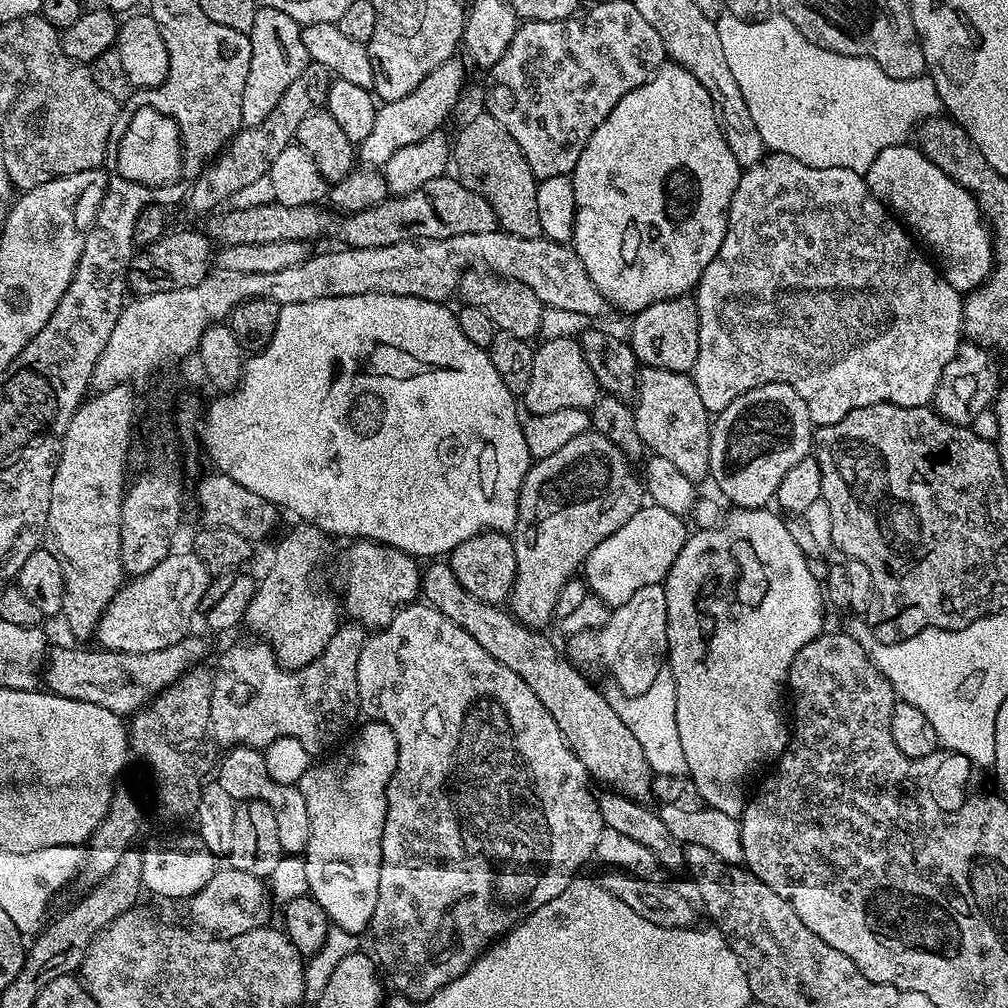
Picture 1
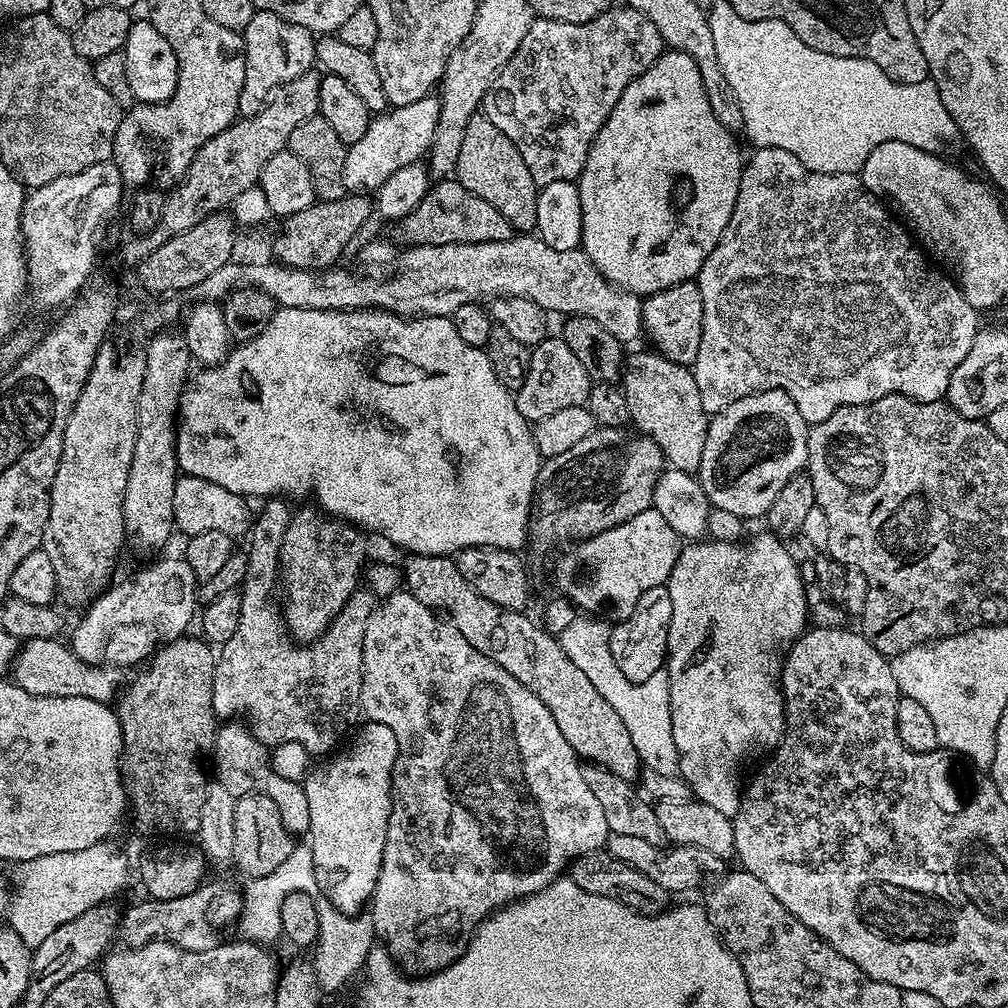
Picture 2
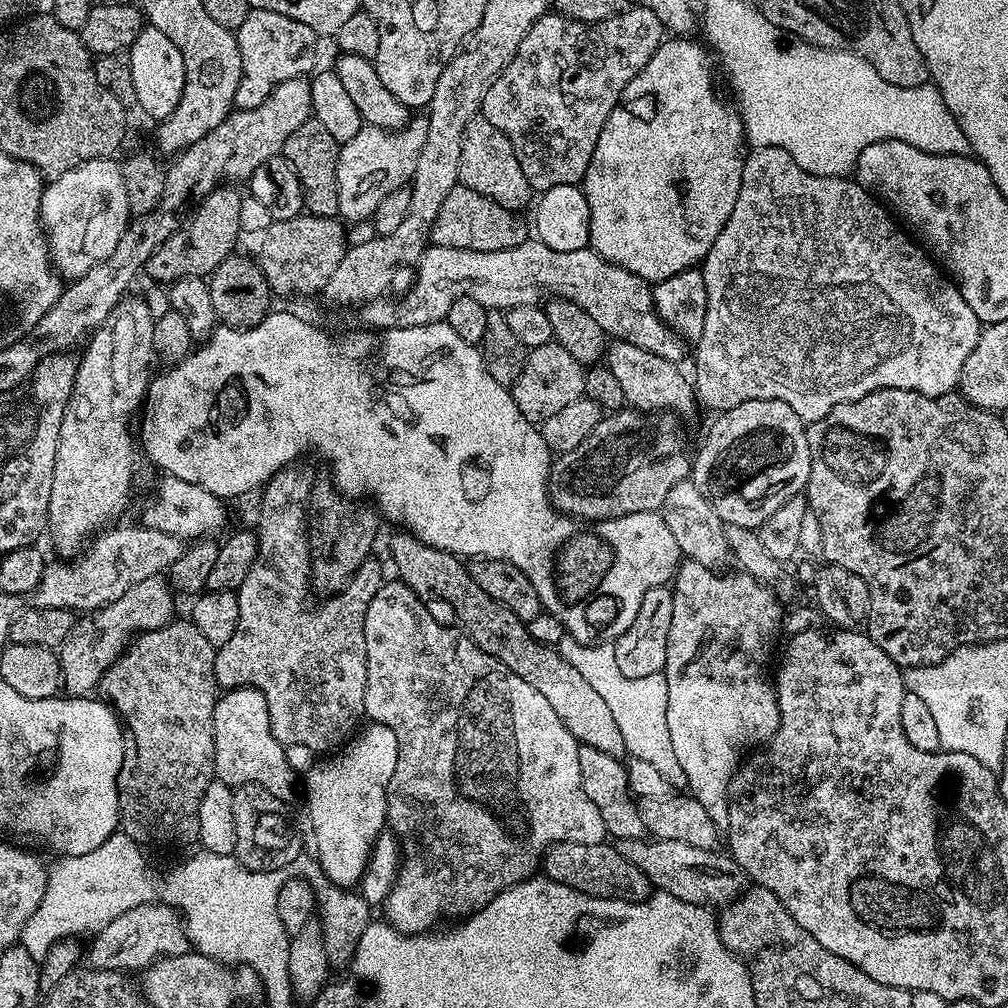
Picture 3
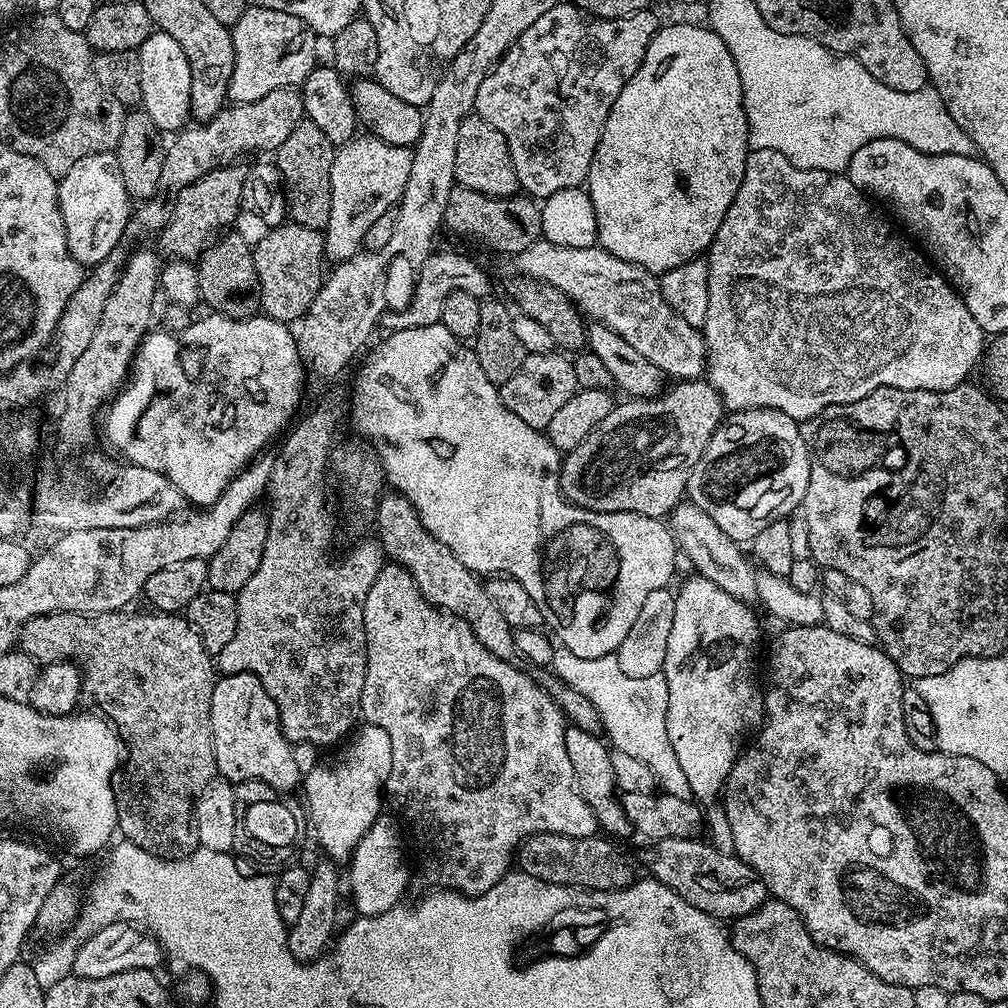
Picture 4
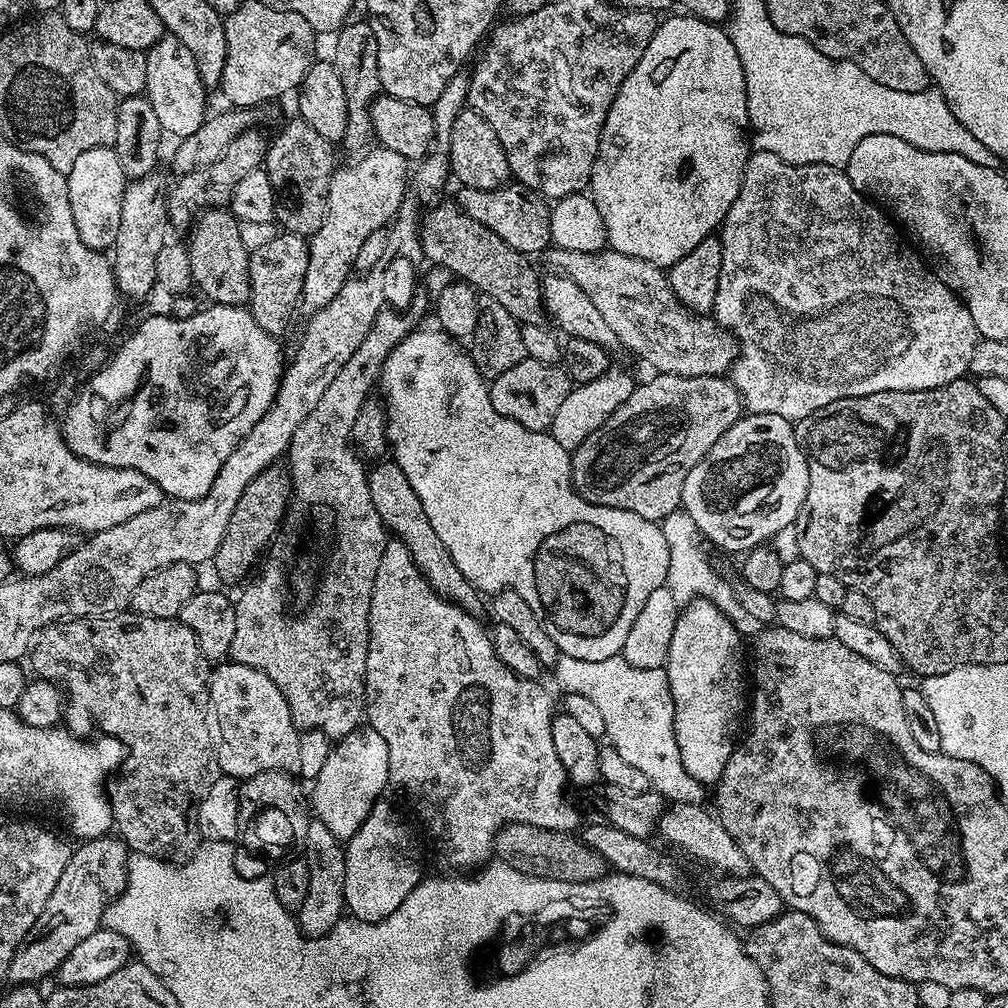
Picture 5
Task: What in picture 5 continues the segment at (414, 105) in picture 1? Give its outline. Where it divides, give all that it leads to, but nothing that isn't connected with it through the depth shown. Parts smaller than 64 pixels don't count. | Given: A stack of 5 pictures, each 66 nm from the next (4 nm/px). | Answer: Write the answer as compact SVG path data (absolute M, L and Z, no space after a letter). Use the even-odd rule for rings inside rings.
M372 146L357 164L337 167L330 178L328 213L308 240L306 278L302 282L300 304L311 314L327 305L353 275L358 250L370 234L387 229L410 188L410 162L394 150Z

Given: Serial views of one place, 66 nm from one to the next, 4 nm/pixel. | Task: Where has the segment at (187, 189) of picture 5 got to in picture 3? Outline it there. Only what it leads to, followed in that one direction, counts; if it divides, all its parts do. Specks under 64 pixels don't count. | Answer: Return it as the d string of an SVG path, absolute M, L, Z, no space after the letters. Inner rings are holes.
M221 186L213 190L205 200L199 201L198 207L191 213L191 216L193 215L192 221L189 224L187 221L173 236L166 238L166 242L162 242L162 246L158 246L158 250L154 250L154 254L148 260L146 276L149 276L152 280L161 280L161 285L164 286L171 284L173 280L186 278L187 276L203 276L207 278L211 276L212 271L227 256L233 255L237 251L236 239L242 236L240 227L240 202L242 196L241 193L236 193L236 190L232 186Z

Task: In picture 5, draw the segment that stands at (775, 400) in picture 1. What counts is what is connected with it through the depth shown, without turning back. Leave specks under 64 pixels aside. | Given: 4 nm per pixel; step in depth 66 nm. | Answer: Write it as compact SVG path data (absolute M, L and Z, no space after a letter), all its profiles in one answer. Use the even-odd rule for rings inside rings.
M754 412L741 415L740 420L734 422L734 426L730 426L730 430L726 430L726 434L722 434L722 438L718 438L718 442L714 442L714 446L710 446L706 458L702 458L702 462L698 462L698 466L694 466L694 470L690 470L690 474L686 474L686 482L682 486L680 503L683 511L690 514L697 533L701 537L704 537L706 540L708 538L712 543L717 544L720 548L725 548L728 552L744 554L753 548L761 547L765 542L771 541L772 537L778 534L778 530L782 530L791 524L796 524L801 519L807 489L808 458L804 455L804 450L801 441L798 439L798 432L794 427L793 421L782 418L778 414L758 414Z

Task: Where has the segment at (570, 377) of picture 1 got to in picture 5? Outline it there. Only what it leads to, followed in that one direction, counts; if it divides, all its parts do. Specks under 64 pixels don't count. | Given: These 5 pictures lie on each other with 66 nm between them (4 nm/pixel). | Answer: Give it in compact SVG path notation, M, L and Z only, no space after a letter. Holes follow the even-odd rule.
M524 359L518 366L510 366L506 374L498 374L488 384L490 402L498 414L526 426L532 432L548 432L554 422L554 414L562 406L566 394L570 394L574 381L559 363L547 364Z

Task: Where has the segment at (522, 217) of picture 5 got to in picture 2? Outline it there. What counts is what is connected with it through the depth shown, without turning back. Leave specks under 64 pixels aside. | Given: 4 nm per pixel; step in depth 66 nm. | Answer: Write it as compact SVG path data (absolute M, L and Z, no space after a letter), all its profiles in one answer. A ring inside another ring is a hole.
M444 178L433 183L422 202L413 212L406 214L400 221L396 236L401 245L413 244L477 244L478 242L502 242L514 235L514 229L486 198L466 190L455 178Z

